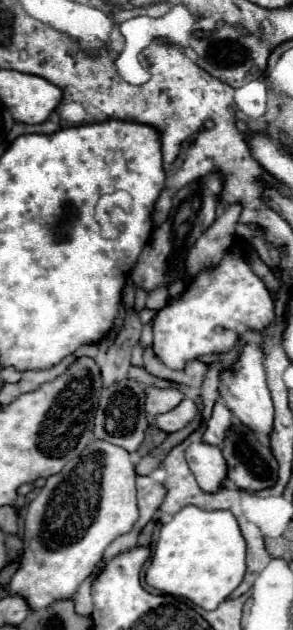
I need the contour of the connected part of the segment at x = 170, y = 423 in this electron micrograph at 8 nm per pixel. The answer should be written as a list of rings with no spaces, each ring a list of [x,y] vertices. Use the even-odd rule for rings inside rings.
[[[184,398],[174,410],[170,410],[166,414],[152,416],[148,420],[150,420],[152,426],[156,426],[156,428],[160,428],[160,430],[164,430],[168,434],[172,434],[172,432],[178,432],[178,430],[186,428],[194,420],[196,412],[198,412],[196,404],[190,398]]]

